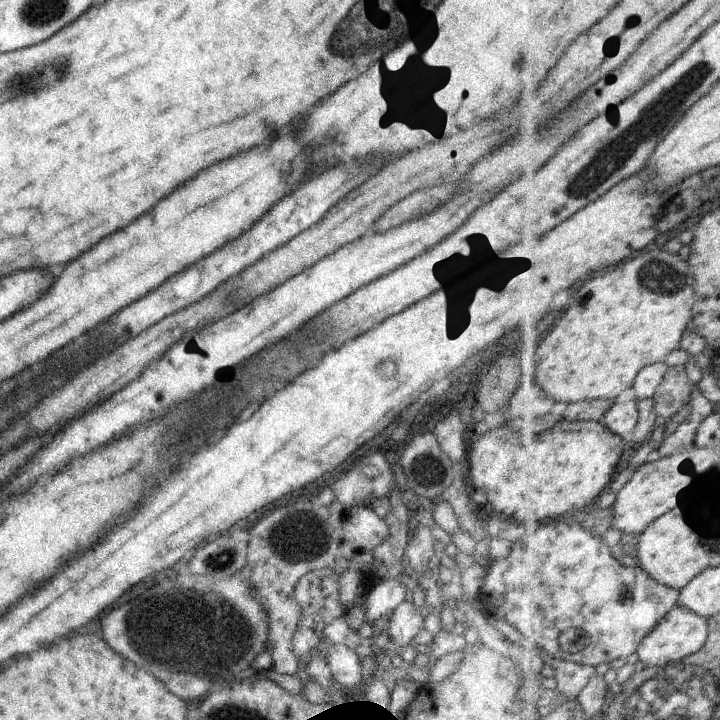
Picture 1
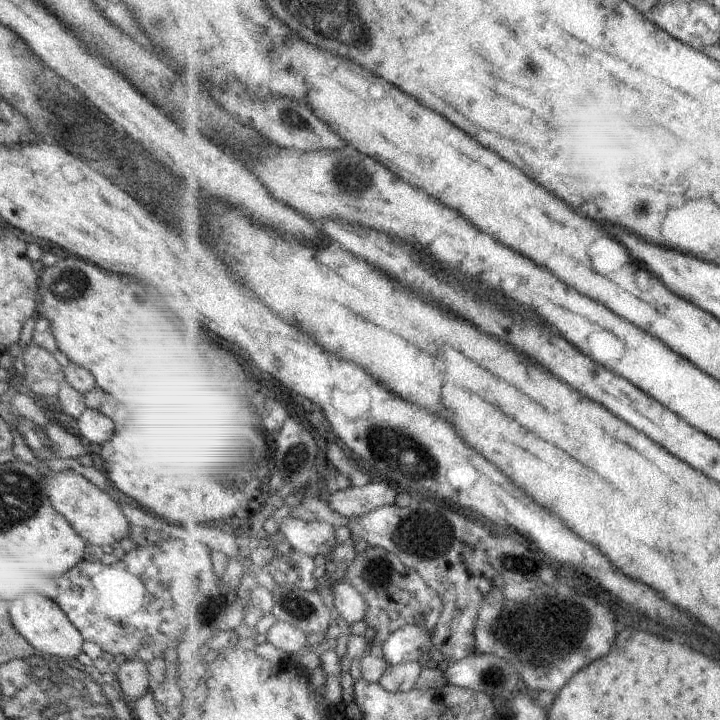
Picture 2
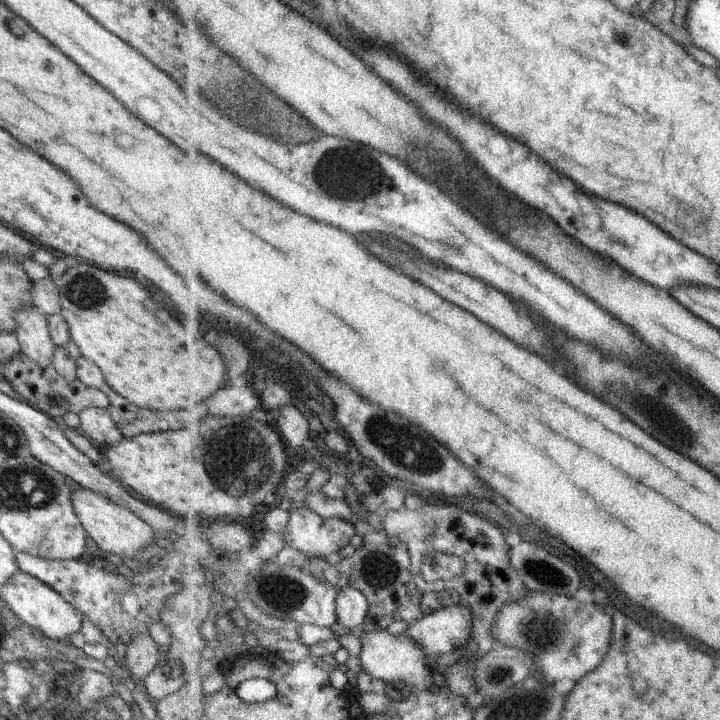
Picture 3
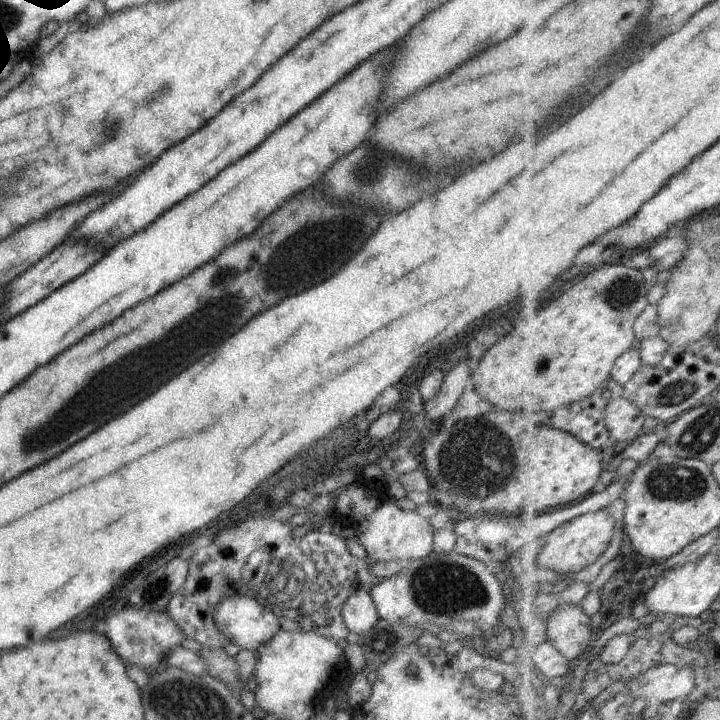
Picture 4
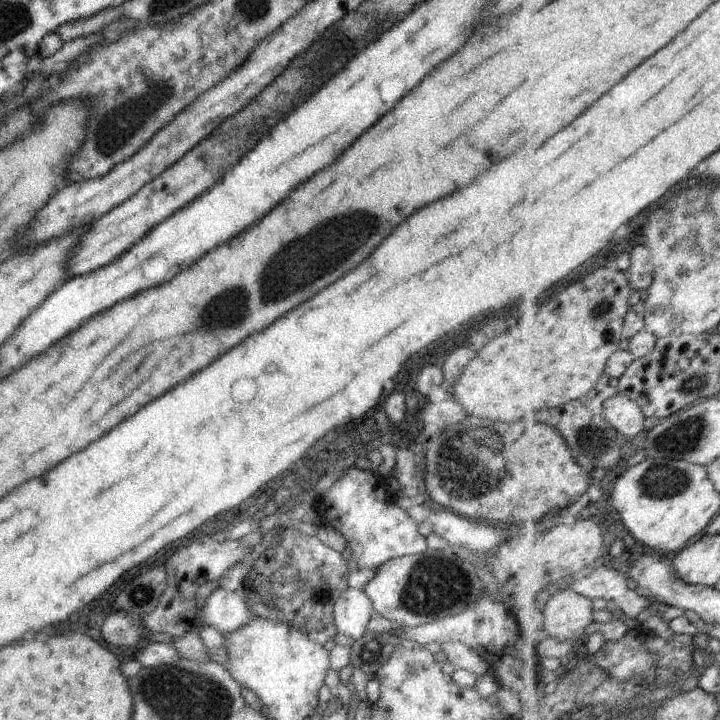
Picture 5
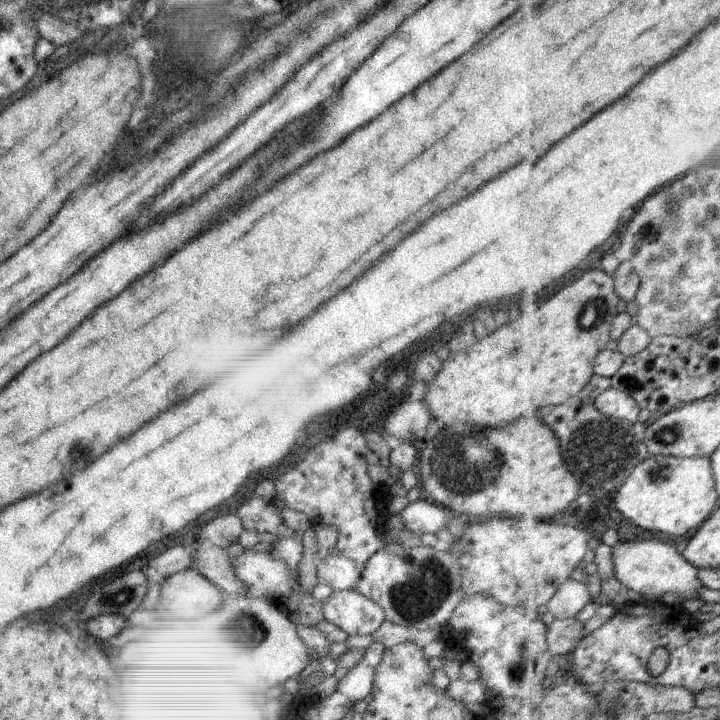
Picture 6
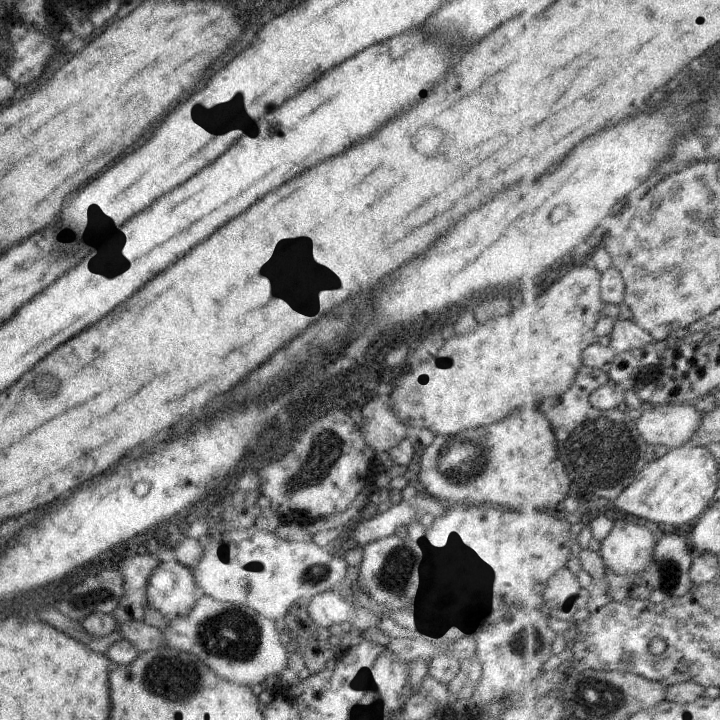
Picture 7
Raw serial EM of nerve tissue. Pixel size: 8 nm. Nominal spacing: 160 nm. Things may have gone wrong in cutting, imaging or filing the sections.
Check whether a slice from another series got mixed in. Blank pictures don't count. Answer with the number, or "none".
none

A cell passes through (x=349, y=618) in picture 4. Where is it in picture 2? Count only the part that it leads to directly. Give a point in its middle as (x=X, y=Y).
(x=348, y=602)

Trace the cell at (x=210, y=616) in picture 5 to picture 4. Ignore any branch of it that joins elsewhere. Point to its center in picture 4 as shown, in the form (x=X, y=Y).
(x=242, y=620)

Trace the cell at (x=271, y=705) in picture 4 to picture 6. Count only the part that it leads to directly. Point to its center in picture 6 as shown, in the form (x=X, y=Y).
(x=256, y=645)

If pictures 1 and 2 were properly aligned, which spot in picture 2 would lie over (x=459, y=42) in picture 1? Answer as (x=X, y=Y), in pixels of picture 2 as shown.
(x=260, y=42)

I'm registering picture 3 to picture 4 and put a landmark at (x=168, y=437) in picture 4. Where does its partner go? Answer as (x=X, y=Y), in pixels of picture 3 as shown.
(x=551, y=437)

